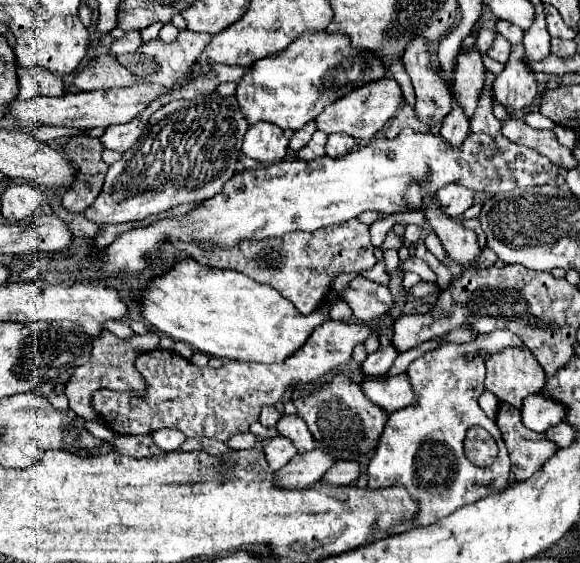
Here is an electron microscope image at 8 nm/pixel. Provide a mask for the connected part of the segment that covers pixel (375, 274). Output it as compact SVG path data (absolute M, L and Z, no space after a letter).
M383 260L381 262L378 261L372 269L361 271L359 274L384 286L388 286L390 281L390 277L385 272Z

